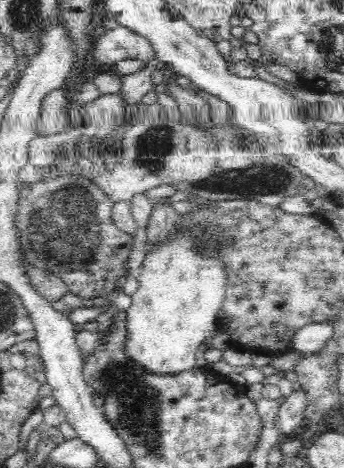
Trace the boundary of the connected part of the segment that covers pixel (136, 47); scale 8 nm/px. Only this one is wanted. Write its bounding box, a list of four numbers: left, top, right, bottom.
[92,25,155,64]

